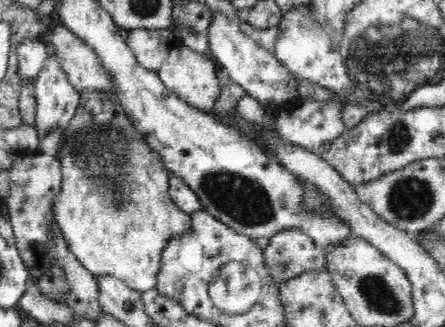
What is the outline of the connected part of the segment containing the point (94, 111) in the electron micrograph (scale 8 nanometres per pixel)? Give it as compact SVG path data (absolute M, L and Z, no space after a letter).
M81 91L81 103L64 132L57 159L61 163L61 191L56 197L55 218L69 250L94 276L107 274L125 282L131 289L148 292L156 288L161 252L173 236L189 233L191 215L173 203L168 194L169 172L159 158L144 144L131 117L121 105L101 91Z

